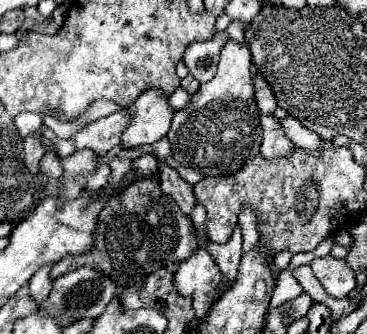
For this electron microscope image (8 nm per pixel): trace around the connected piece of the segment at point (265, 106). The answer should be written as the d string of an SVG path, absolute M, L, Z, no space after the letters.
M260 74L252 76L252 84L256 88L256 106L262 114L272 114L276 110L276 98L272 96L272 90L268 88L266 80L262 80Z

